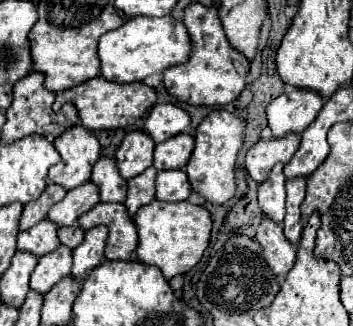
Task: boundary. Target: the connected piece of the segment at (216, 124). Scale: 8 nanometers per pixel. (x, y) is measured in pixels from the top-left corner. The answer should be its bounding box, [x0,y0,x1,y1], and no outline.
[186,109,244,205]

